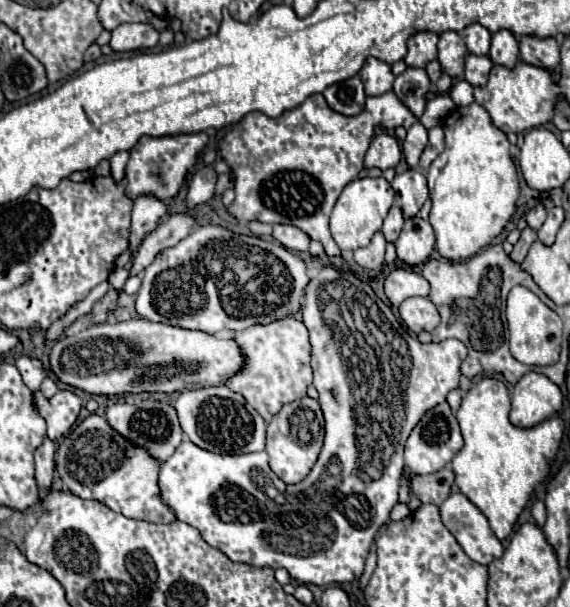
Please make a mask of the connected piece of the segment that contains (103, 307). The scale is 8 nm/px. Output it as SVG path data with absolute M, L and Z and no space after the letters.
M111 289L105 299L97 301L97 305L93 307L93 323L101 323L101 321L107 321L107 315L109 311L115 309L115 301L117 301L117 291Z

